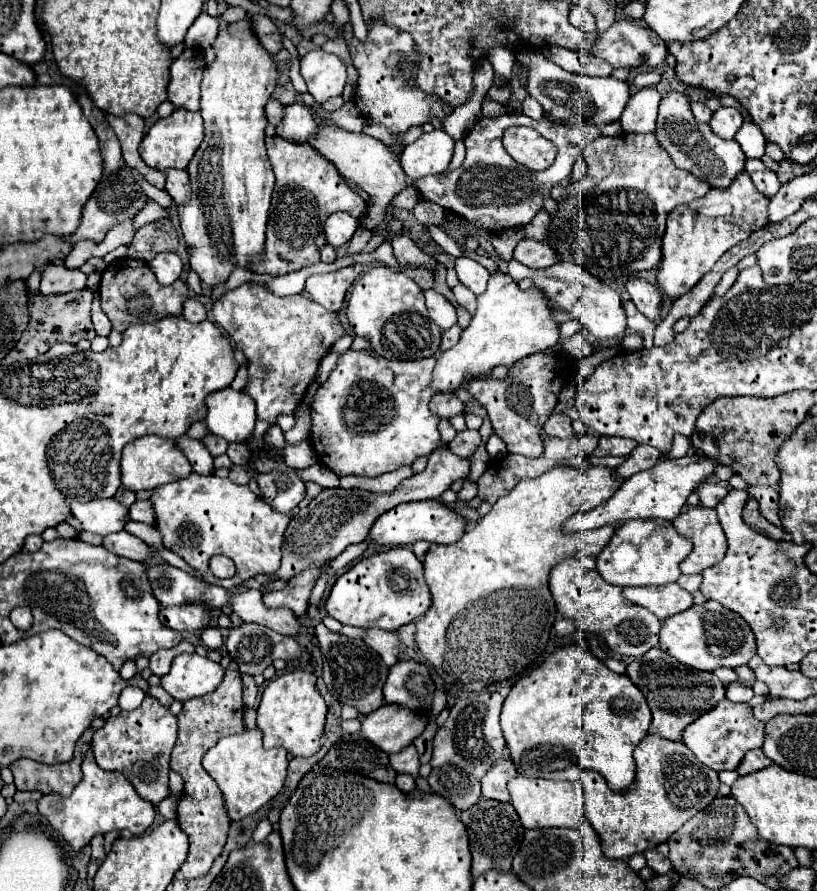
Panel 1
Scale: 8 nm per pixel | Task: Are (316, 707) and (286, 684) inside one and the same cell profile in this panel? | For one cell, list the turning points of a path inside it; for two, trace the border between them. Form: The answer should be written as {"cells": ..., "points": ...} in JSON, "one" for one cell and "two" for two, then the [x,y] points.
{"cells":"one","points":[[305,690]]}

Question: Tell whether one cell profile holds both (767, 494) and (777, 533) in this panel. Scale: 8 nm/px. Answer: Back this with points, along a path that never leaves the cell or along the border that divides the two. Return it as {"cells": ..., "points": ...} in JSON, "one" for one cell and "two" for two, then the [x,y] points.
{"cells":"two","points":[[749,497],[754,497],[758,501],[759,511],[768,522],[771,522],[774,526],[782,527]]}

